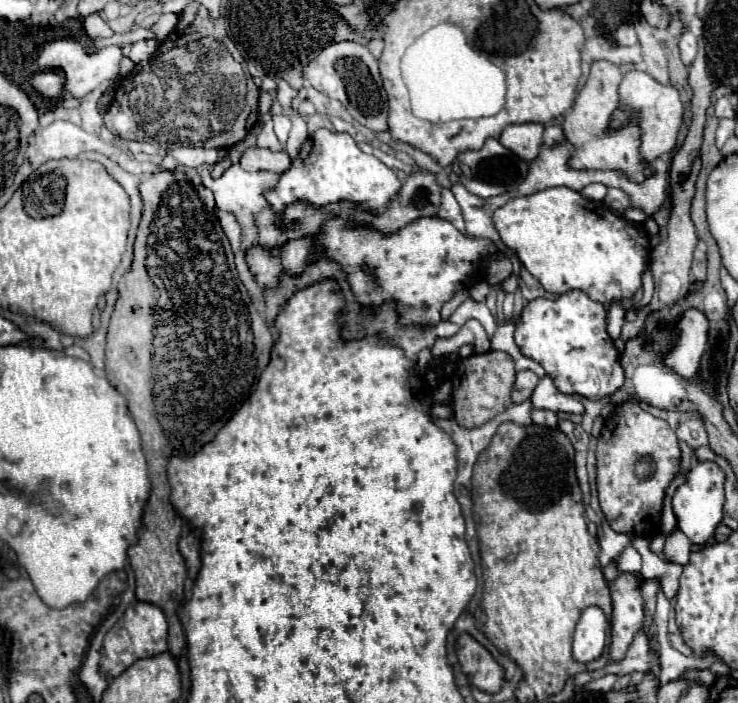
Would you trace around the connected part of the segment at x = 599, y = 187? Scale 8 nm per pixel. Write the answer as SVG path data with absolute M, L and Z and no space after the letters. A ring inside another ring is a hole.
M592 183L592 185L584 187L582 195L584 195L586 199L592 199L592 201L602 201L604 195L606 195L606 187L604 187L602 183Z

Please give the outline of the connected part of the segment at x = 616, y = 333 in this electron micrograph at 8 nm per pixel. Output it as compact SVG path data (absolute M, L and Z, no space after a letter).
M612 303L608 307L608 333L612 339L618 339L620 337L620 329L622 329L622 323L624 323L624 309L616 303Z

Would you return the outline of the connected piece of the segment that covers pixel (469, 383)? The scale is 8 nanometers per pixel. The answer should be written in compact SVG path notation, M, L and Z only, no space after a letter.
M492 351L460 359L452 373L452 409L460 427L484 425L504 409L508 409L512 405L514 377L514 361L508 353Z

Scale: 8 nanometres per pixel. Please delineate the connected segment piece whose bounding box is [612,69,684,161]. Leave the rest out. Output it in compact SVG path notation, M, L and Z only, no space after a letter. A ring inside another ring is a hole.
M628 71L620 83L620 103L622 109L614 113L612 119L612 127L620 127L628 121L630 113L636 113L636 121L642 129L642 147L640 153L646 161L652 161L656 157L660 157L662 153L668 153L676 147L676 137L678 131L682 127L682 115L684 115L684 107L680 101L680 91L670 85L670 83L656 83L656 79L652 79L652 75L648 75L646 71Z

